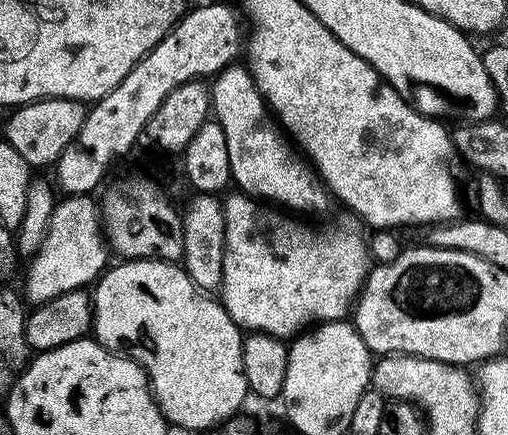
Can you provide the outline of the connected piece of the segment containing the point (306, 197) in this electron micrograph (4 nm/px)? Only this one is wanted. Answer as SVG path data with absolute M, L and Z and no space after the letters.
M233 63L218 73L210 85L209 100L214 119L225 132L232 181L235 186L240 187L238 188L240 191L255 198L259 196L279 202L299 212L323 212L328 208L329 202L331 203L328 191L317 183L308 163L291 150L292 145L282 134L276 121L269 115L266 99L260 94L255 80L244 65Z

